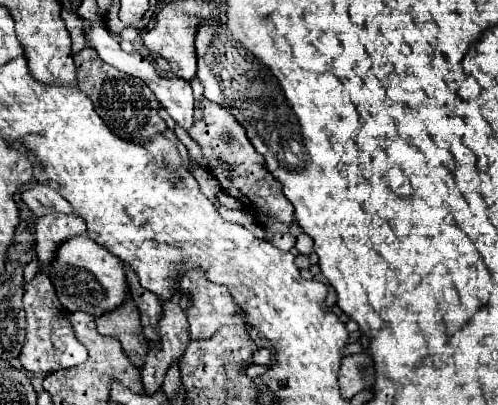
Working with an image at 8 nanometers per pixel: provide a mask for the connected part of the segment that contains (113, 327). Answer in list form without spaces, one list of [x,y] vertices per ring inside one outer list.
[[[131,299],[119,309],[105,313],[95,319],[97,331],[105,337],[115,337],[121,341],[123,351],[131,359],[133,365],[143,367],[143,355],[147,355],[147,339],[143,335],[143,327],[139,323],[139,311]]]

